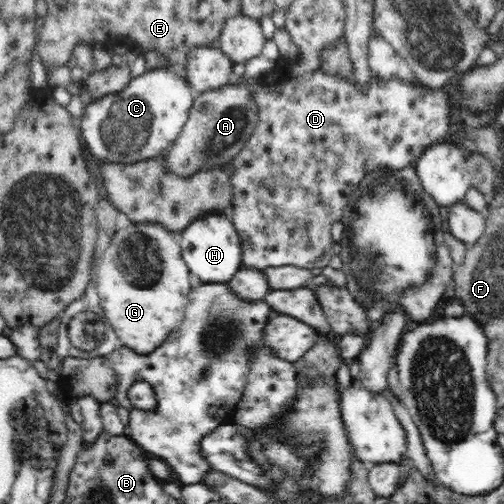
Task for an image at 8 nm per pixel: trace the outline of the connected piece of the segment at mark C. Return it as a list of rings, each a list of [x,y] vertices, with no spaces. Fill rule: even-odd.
[[[167,67],[145,71],[132,78],[125,90],[110,92],[90,100],[86,112],[75,121],[82,143],[91,157],[110,164],[136,164],[138,161],[160,158],[178,138],[195,108],[186,78],[177,76]]]

